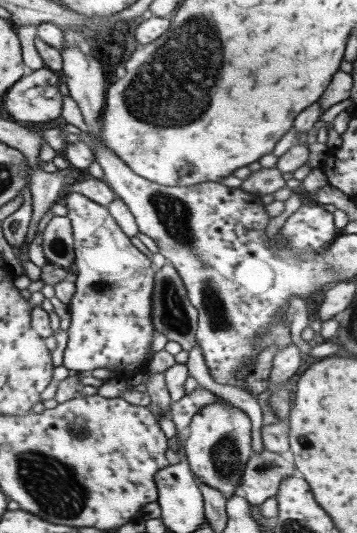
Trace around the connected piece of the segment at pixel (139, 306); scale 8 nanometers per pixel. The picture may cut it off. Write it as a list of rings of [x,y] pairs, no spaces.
[[[76,192],[68,194],[64,200],[72,223],[73,266],[76,276],[73,281],[75,291],[68,304],[71,323],[62,364],[69,372],[83,374],[89,374],[94,368],[106,368],[114,378],[128,380],[141,374],[140,368],[147,362],[147,352],[155,333],[151,325],[151,288],[155,274],[153,264],[130,243],[108,214],[106,207]]]

